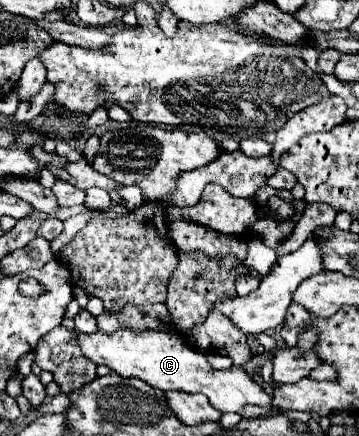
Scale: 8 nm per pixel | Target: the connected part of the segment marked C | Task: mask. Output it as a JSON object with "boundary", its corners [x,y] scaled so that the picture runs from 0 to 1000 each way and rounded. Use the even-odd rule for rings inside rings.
{"boundary":[[[329,757],[318,771],[295,771],[290,761],[267,766],[217,766],[217,789],[240,821],[251,821],[267,835],[290,835],[306,849],[351,862],[351,867],[390,867],[423,890],[440,890],[451,899],[518,899],[518,904],[568,904],[585,927],[607,945],[657,945],[680,963],[730,959],[752,945],[786,945],[758,931],[758,904],[741,904],[680,844],[641,844],[630,853],[596,849],[574,817],[557,807],[540,807],[496,766],[462,766],[462,761],[362,761],[362,757]]]}

